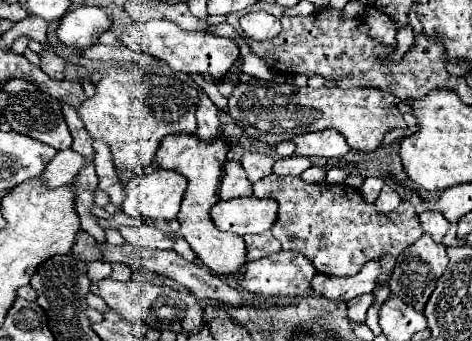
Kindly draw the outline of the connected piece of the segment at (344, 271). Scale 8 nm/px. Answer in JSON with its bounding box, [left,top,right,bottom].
[253,174,423,284]

